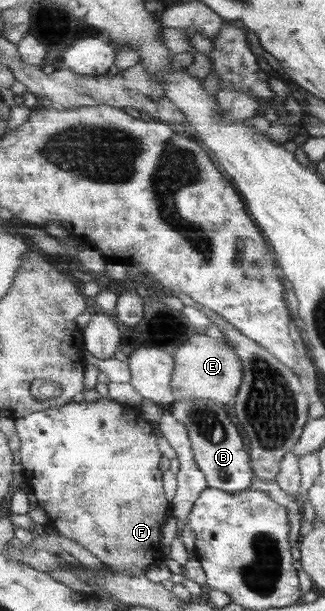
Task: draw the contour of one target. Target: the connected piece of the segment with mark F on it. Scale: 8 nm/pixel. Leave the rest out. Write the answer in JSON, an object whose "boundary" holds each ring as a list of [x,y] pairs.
{"boundary":[[[101,398],[93,402],[86,400],[70,402],[61,407],[53,407],[41,412],[28,414],[23,418],[16,419],[17,435],[21,445],[19,447],[21,463],[25,469],[25,478],[29,489],[39,501],[40,506],[46,512],[48,522],[53,524],[63,536],[82,544],[95,556],[102,559],[103,563],[115,573],[125,574],[131,577],[145,575],[148,568],[163,562],[163,527],[171,512],[171,501],[167,498],[164,487],[164,472],[159,470],[161,462],[161,450],[157,446],[157,436],[152,423],[146,420],[138,408],[124,405],[111,398]]]}

